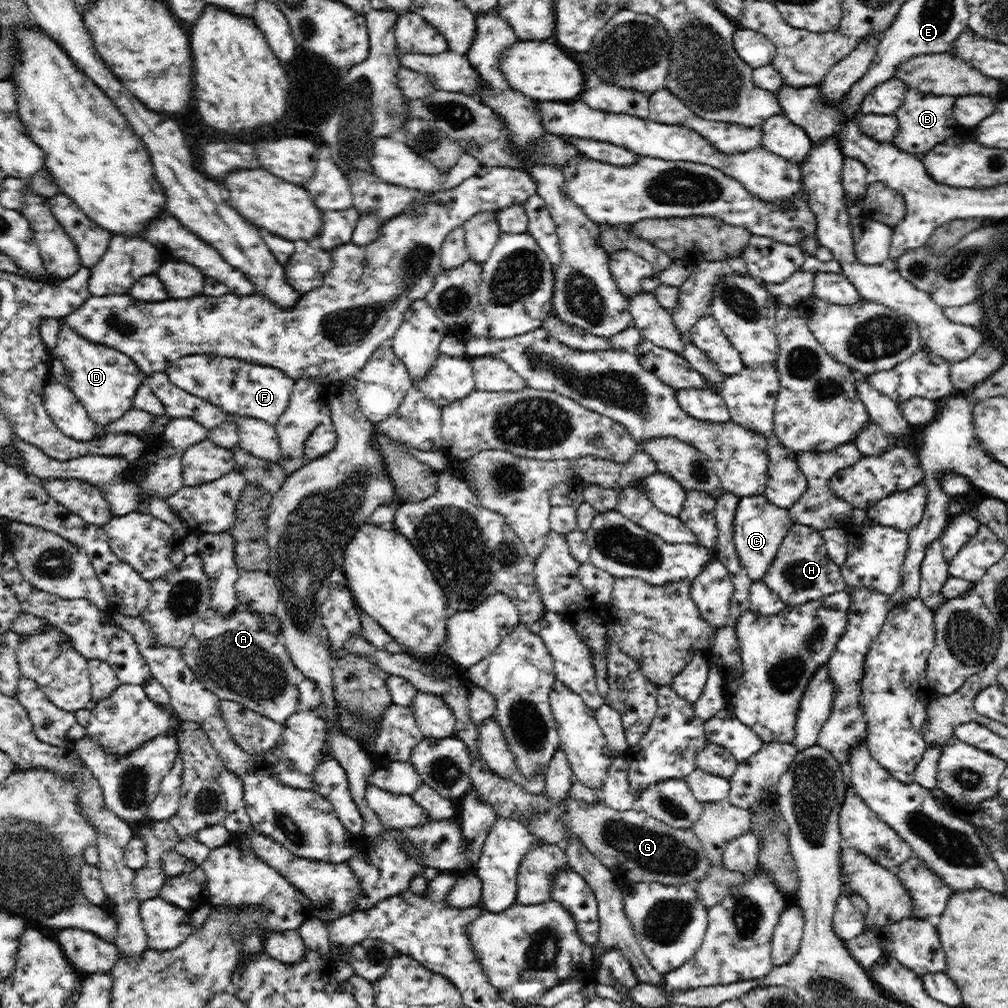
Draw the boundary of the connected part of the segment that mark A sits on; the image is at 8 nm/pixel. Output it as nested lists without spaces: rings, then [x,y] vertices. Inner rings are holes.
[[[240,608],[234,609],[227,617],[216,609],[205,610],[200,620],[194,623],[192,636],[180,649],[187,665],[197,674],[198,680],[210,692],[217,693],[221,700],[233,700],[243,704],[280,724],[300,710],[299,688],[296,685],[300,671],[294,666],[281,639],[262,627],[258,615],[250,611],[240,611]]]

